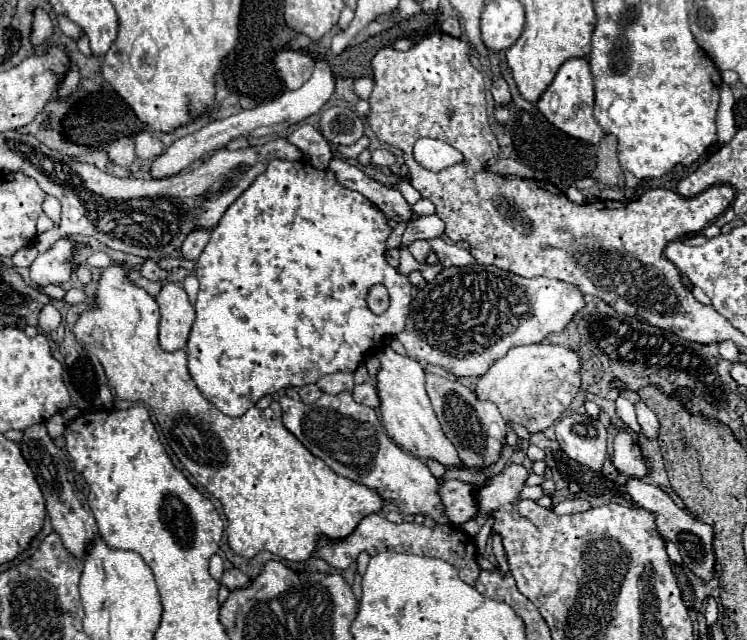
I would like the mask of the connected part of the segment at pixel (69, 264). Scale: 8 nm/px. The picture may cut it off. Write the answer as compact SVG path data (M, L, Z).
M58 239L46 253L40 253L34 263L30 265L30 279L38 285L62 285L72 277L74 271L74 251L84 249L88 243L72 241L72 239Z

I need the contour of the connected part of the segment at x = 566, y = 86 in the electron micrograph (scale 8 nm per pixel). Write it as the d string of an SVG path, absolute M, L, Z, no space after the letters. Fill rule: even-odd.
M570 59L566 61L558 73L552 85L546 89L546 93L538 101L540 113L556 125L560 131L564 131L570 137L576 137L586 143L598 143L604 137L604 131L592 117L592 107L594 107L594 83L592 83L592 73L590 65L586 59Z

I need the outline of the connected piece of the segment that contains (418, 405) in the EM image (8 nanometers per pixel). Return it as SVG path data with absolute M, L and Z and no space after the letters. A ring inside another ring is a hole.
M382 347L378 351L378 359L382 363L382 369L378 373L380 413L382 413L382 425L386 427L390 439L422 461L434 459L448 469L462 467L458 451L450 443L450 439L446 439L438 419L434 415L430 399L426 395L422 365L410 357L402 357L402 355L394 353L390 347Z

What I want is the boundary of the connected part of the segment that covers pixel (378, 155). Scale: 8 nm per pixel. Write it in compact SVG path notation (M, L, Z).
M376 149L372 153L372 163L378 167L390 167L392 163L396 163L396 157L388 149Z

